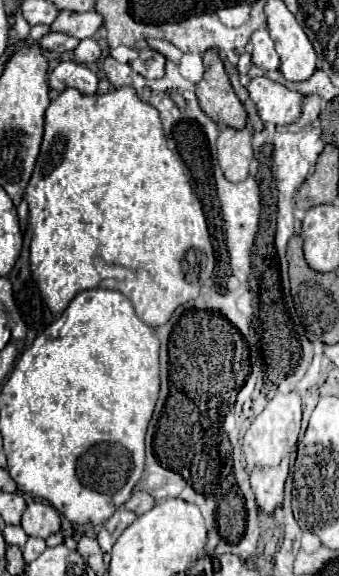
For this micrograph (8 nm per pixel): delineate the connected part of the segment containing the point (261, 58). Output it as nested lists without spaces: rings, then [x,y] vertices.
[[[258,29],[250,43],[254,45],[254,51],[252,51],[252,63],[264,71],[278,71],[280,67],[280,57],[274,49],[274,41],[268,33],[268,29]]]

